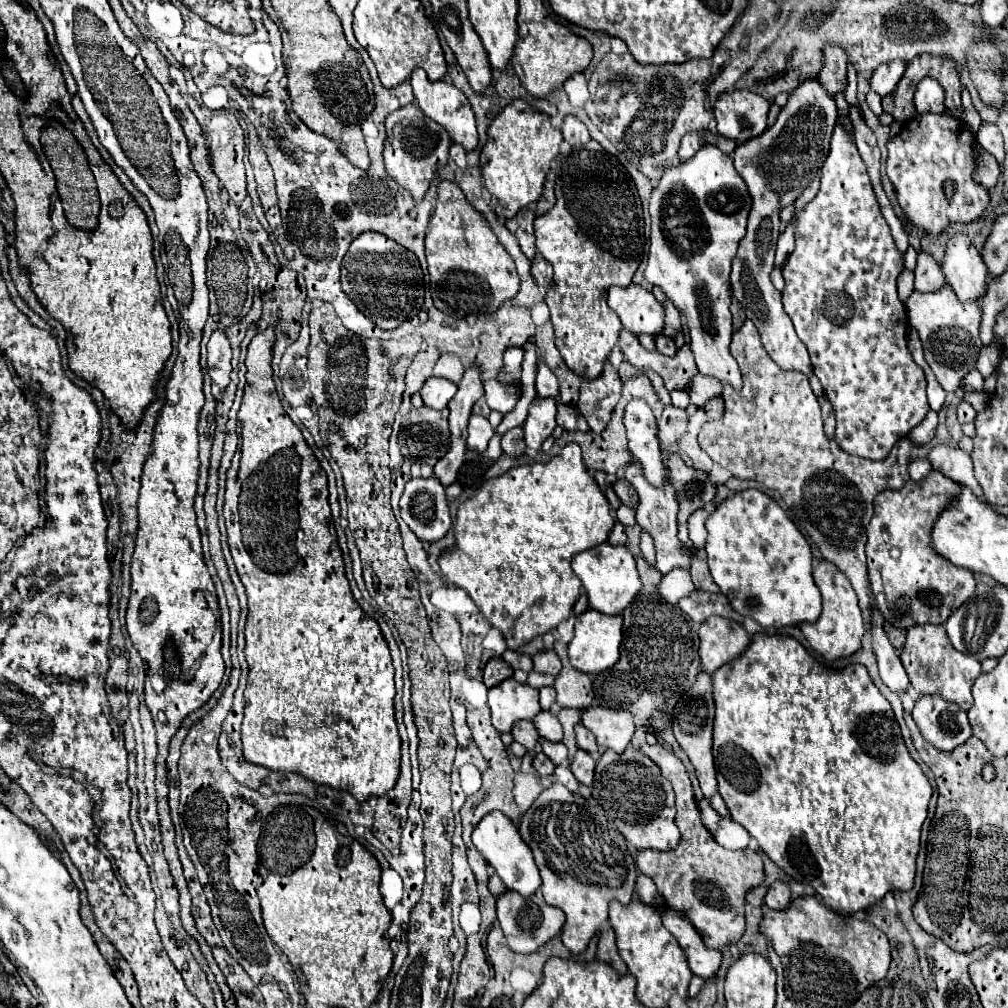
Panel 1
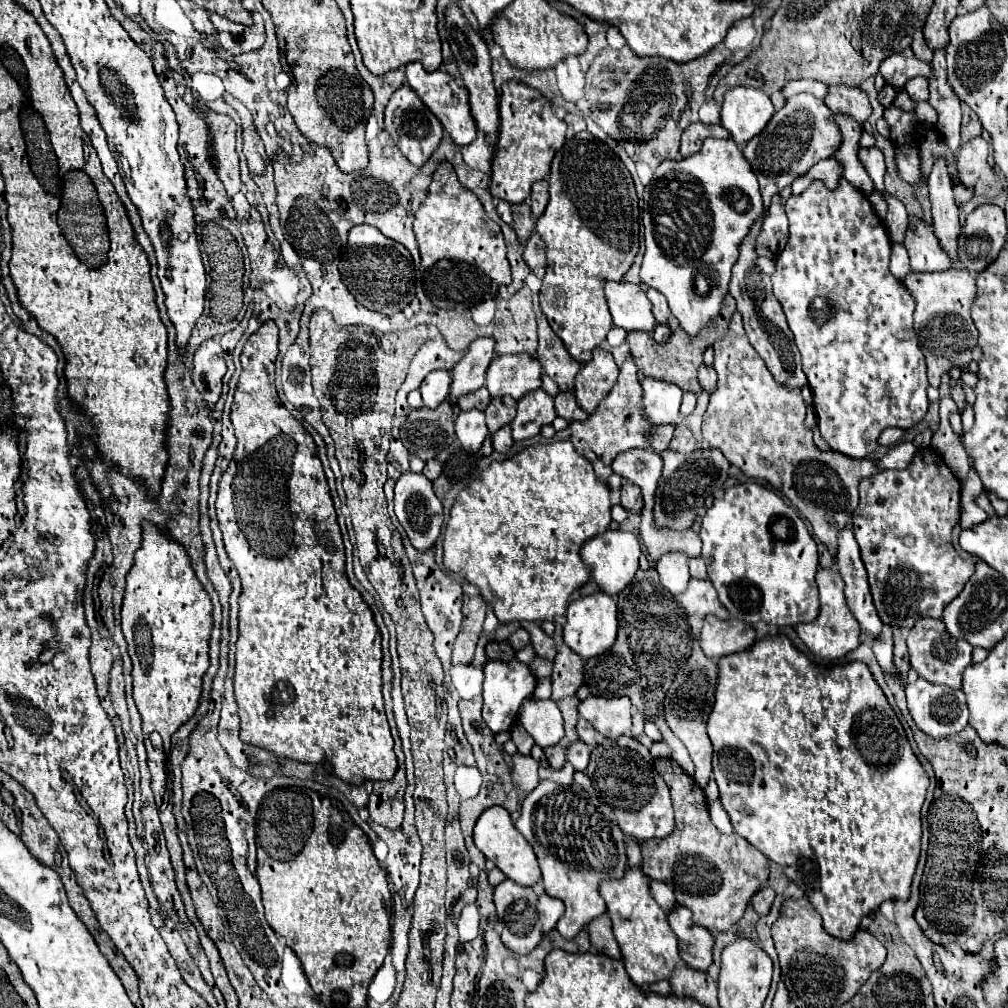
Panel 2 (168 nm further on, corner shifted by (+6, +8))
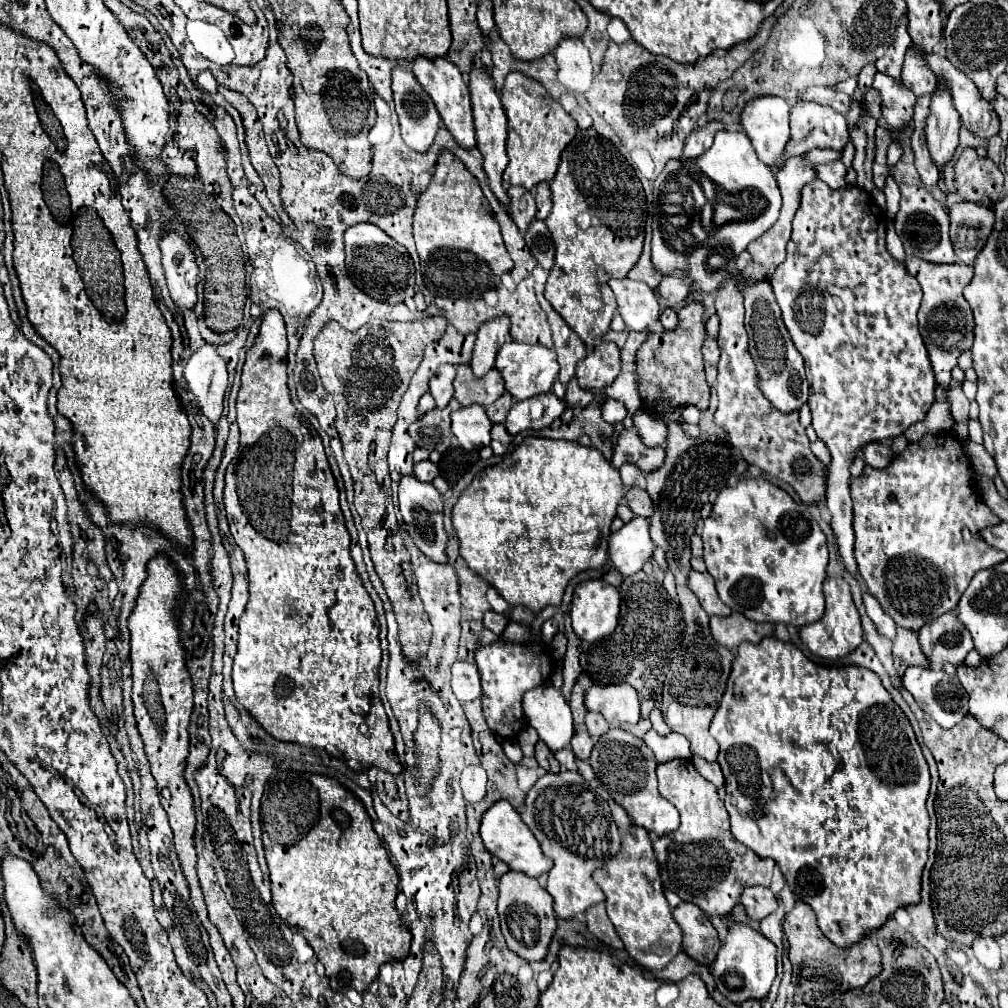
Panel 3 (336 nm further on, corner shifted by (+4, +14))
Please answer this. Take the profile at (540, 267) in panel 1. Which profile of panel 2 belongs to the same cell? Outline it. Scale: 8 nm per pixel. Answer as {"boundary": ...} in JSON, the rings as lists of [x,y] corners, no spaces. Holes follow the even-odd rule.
{"boundary":[[[533,233],[531,239],[527,241],[525,251],[523,251],[523,259],[537,277],[545,275],[545,267],[547,267],[547,263],[545,263],[545,243],[541,243],[541,237],[537,233]]]}

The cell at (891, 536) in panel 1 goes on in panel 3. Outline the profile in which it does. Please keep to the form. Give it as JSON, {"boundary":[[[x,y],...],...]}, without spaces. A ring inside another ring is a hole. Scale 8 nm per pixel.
{"boundary":[[[947,431],[933,433],[923,437],[921,441],[909,443],[907,449],[895,455],[891,465],[887,465],[885,469],[865,467],[859,477],[851,479],[851,497],[855,531],[853,555],[857,561],[859,575],[863,577],[869,593],[879,599],[883,611],[893,617],[897,627],[919,631],[935,617],[953,611],[959,603],[959,597],[967,589],[973,573],[995,567],[995,563],[1007,559],[1003,551],[993,549],[977,535],[985,527],[999,525],[1001,519],[985,505],[981,493],[975,493],[971,463],[963,453],[961,443]],[[963,527],[967,527],[972,533],[971,541],[963,541]]]}

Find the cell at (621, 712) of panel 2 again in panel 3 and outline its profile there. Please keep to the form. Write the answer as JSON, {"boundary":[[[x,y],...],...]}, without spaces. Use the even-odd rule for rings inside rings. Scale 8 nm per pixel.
{"boundary":[[[627,683],[607,687],[593,685],[585,695],[585,705],[589,711],[601,713],[611,725],[639,723],[641,719],[639,713],[641,703],[637,691]]]}

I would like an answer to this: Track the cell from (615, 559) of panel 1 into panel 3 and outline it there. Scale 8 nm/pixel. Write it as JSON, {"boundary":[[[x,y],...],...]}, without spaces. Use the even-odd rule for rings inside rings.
{"boundary":[[[633,517],[617,533],[609,535],[609,559],[615,569],[623,573],[623,577],[641,571],[653,551],[655,543],[649,537],[649,519],[645,517]]]}

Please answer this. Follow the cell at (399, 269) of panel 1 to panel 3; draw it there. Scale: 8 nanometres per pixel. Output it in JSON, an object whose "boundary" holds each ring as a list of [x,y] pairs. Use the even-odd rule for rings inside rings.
{"boundary":[[[357,223],[345,231],[343,241],[349,277],[361,291],[391,305],[401,303],[407,297],[415,295],[415,267],[409,253],[405,251],[403,245],[393,241],[379,227],[371,223]]]}

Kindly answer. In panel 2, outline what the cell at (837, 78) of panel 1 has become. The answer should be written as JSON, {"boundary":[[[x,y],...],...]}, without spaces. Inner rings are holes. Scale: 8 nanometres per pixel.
{"boundary":[[[829,87],[823,101],[831,111],[849,113],[859,123],[863,123],[871,115],[869,99],[857,87]]]}

